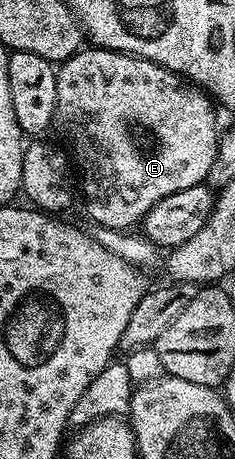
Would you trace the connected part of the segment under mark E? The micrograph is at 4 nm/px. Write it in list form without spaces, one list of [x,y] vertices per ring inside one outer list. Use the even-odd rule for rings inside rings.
[[[82,48],[73,54],[65,62],[56,67],[57,87],[55,96],[55,116],[53,121],[56,129],[61,129],[65,133],[65,138],[69,141],[68,149],[71,151],[72,161],[75,163],[76,173],[79,175],[79,194],[85,197],[85,210],[89,213],[90,223],[98,226],[106,226],[112,230],[128,231],[133,226],[140,223],[171,192],[179,192],[183,188],[200,186],[206,181],[208,173],[211,172],[211,166],[217,156],[219,141],[219,131],[217,132],[217,114],[215,103],[204,90],[192,85],[186,84],[175,72],[163,68],[146,58],[137,58],[134,54],[124,54],[118,50],[103,50],[100,48]]]

